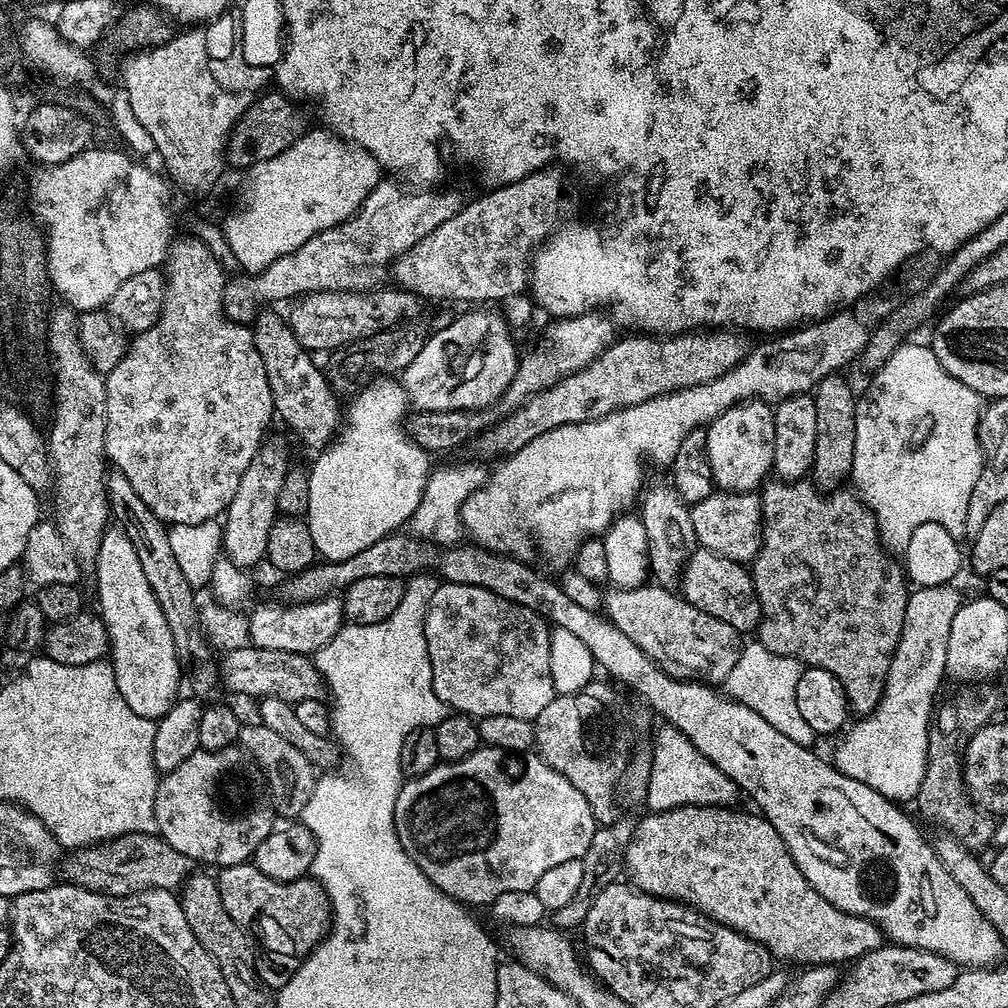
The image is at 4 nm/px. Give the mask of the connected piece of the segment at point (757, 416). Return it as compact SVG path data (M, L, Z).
M749 400L726 410L706 428L706 452L713 485L721 492L751 492L765 483L764 475L773 471L775 411L771 403Z

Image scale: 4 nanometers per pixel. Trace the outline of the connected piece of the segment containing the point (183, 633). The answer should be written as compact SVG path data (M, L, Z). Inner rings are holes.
M115 470L107 473L108 502L110 512L118 519L119 527L124 529L130 542L134 542L134 550L138 550L138 562L142 562L142 571L146 573L146 582L150 582L150 590L154 590L154 598L158 598L158 606L162 606L162 614L166 614L166 626L170 626L170 634L174 638L176 655L180 657L186 669L186 684L192 687L191 695L201 702L212 702L222 691L218 683L221 661L212 653L213 645L209 637L202 631L200 615L195 608L195 594L190 582L182 574L174 559L174 549L170 547L168 528L160 520L142 498L138 498L138 490L130 486L130 478Z

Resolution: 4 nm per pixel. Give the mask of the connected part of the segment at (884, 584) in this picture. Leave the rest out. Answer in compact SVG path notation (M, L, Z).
M771 482L765 483L762 488L764 502L764 542L760 547L760 553L751 561L750 571L752 581L756 587L756 593L760 599L760 611L762 619L758 629L759 643L765 644L771 652L792 656L799 660L801 665L810 668L830 670L844 686L844 692L848 695L848 703L851 711L856 714L867 714L878 706L878 702L884 696L884 683L890 670L892 656L896 653L896 647L902 634L902 626L906 618L906 602L910 595L910 584L906 579L906 572L899 563L891 560L881 538L880 531L876 529L876 516L865 506L855 491L836 490L831 494L825 494L812 482Z

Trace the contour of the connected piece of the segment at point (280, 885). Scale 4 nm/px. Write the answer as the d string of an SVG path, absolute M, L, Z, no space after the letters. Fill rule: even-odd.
M245 862L219 869L216 885L222 894L222 906L226 906L226 914L230 914L230 918L234 918L234 922L238 922L238 926L259 945L255 949L258 975L261 981L273 990L278 990L286 986L286 982L290 982L292 973L302 967L309 954L317 948L331 929L334 919L332 902L323 884L315 878L282 882L274 878L266 878L266 874L262 874L262 870L258 870L255 864Z

